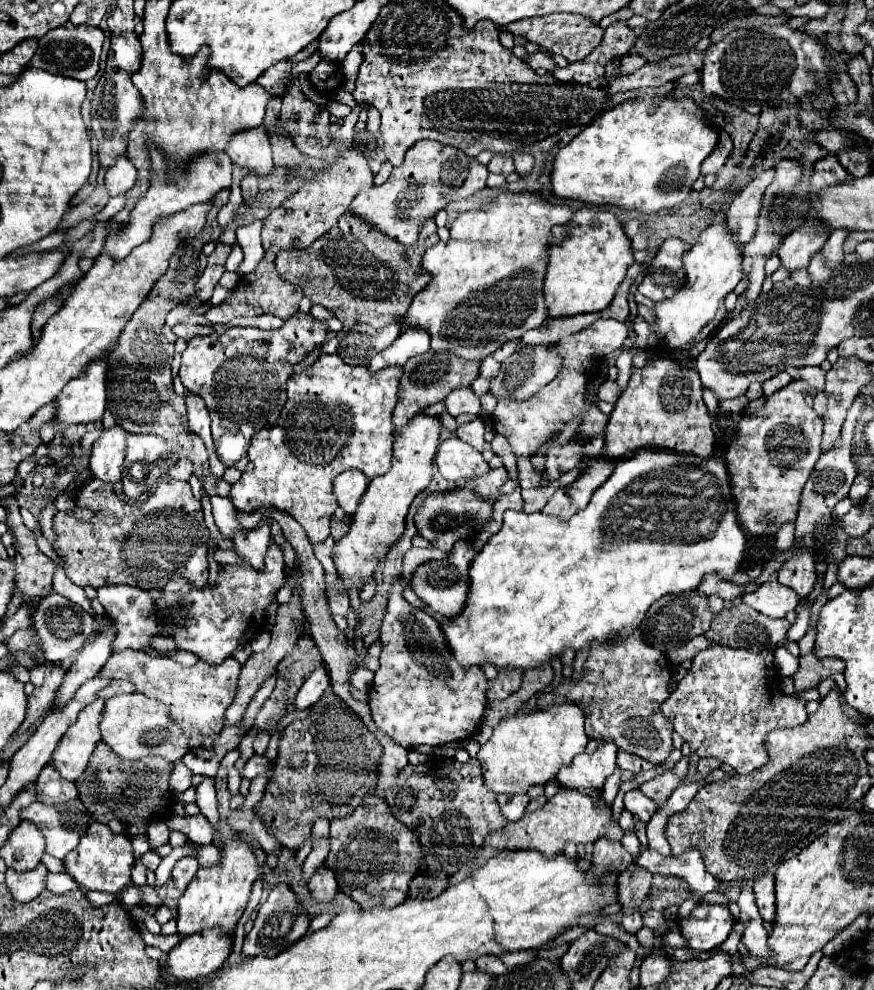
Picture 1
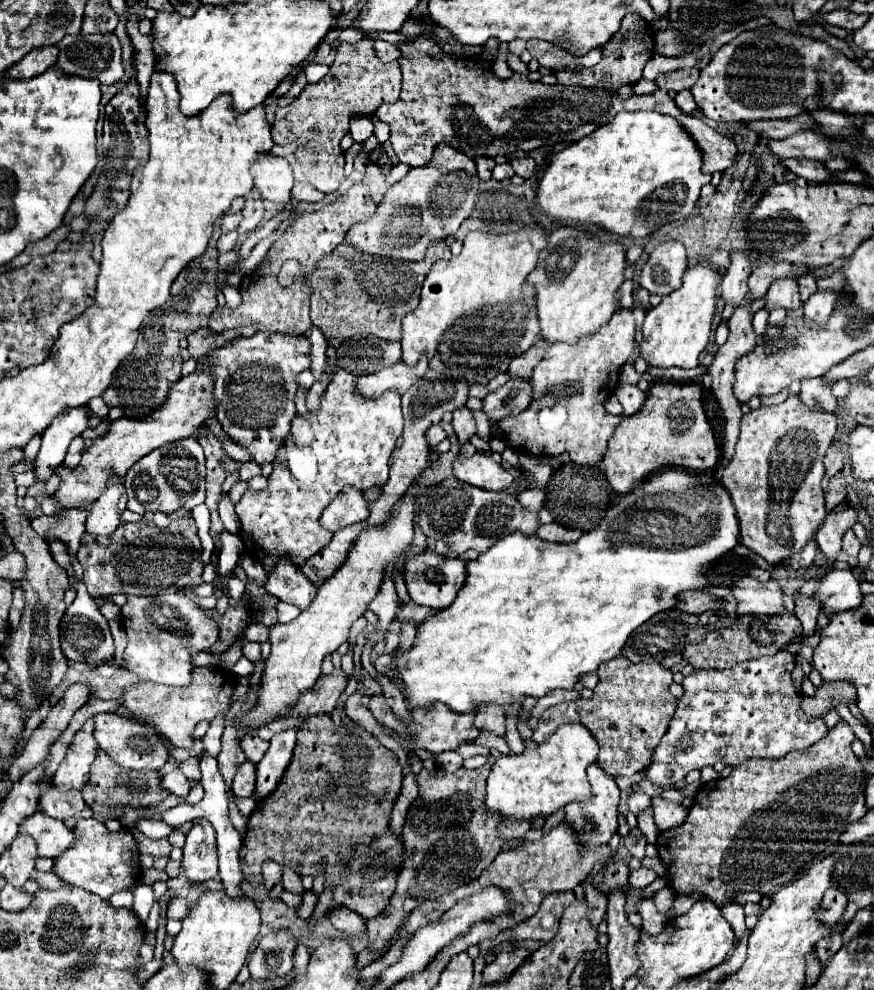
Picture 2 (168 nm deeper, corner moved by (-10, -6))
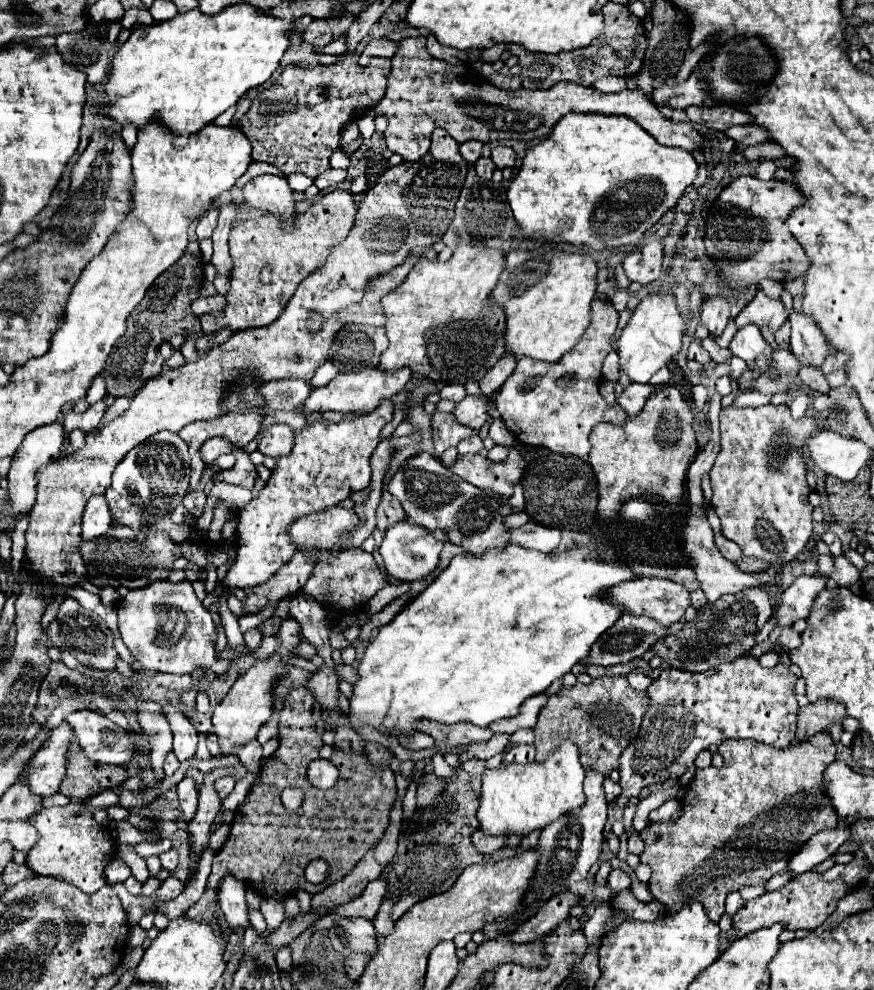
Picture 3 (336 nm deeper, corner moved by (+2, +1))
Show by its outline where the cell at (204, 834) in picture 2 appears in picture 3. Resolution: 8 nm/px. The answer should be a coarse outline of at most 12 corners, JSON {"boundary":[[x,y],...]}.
{"boundary":[[194,778],[178,786],[180,810],[190,822],[198,808],[198,786]]}

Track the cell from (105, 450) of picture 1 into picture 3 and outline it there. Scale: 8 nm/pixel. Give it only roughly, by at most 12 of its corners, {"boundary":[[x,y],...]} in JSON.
{"boundary":[[94,494],[82,516],[82,538],[102,536],[112,524],[104,494]]}

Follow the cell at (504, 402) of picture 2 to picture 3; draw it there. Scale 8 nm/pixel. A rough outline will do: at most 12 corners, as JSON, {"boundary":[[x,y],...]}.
{"boundary":[[466,396],[452,412],[478,430],[488,418],[486,396]]}

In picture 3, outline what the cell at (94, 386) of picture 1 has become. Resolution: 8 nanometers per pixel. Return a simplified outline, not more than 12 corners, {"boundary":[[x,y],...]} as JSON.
{"boundary":[[46,424],[18,446],[8,514],[32,510],[36,472],[58,458],[64,426]]}

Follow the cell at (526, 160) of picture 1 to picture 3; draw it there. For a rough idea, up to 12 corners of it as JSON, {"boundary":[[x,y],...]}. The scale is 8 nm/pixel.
{"boundary":[[508,146],[492,150],[496,168],[512,168],[516,154]]}

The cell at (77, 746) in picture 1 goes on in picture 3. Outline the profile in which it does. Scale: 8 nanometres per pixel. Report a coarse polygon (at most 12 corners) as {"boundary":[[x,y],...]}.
{"boundary":[[70,724],[50,732],[26,766],[30,790],[58,792],[66,776]]}

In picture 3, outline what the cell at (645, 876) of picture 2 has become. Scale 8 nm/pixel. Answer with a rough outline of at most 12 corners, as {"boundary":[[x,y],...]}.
{"boundary":[[614,868],[608,876],[608,888],[620,892],[630,888],[630,874]]}

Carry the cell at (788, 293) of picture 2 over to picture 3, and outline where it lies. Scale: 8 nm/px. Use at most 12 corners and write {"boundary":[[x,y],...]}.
{"boundary":[[758,290],[734,320],[740,328],[754,322],[776,332],[788,312],[782,300]]}

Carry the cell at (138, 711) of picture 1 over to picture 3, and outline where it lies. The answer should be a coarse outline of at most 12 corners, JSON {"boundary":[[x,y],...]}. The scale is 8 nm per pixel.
{"boundary":[[90,710],[66,722],[90,760],[118,766],[136,752],[134,732]]}

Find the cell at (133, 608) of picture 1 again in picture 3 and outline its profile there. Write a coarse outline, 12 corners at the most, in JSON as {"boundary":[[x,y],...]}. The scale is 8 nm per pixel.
{"boundary":[[158,580],[118,602],[144,670],[230,670],[192,582]]}

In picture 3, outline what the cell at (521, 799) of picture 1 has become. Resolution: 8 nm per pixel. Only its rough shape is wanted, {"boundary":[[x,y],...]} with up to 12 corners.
{"boundary":[[472,834],[472,844],[482,854],[492,854],[506,844],[508,836]]}

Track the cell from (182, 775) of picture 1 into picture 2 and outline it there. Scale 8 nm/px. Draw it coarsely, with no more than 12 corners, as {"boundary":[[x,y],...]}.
{"boundary":[[178,767],[164,771],[160,787],[178,797],[190,791]]}

